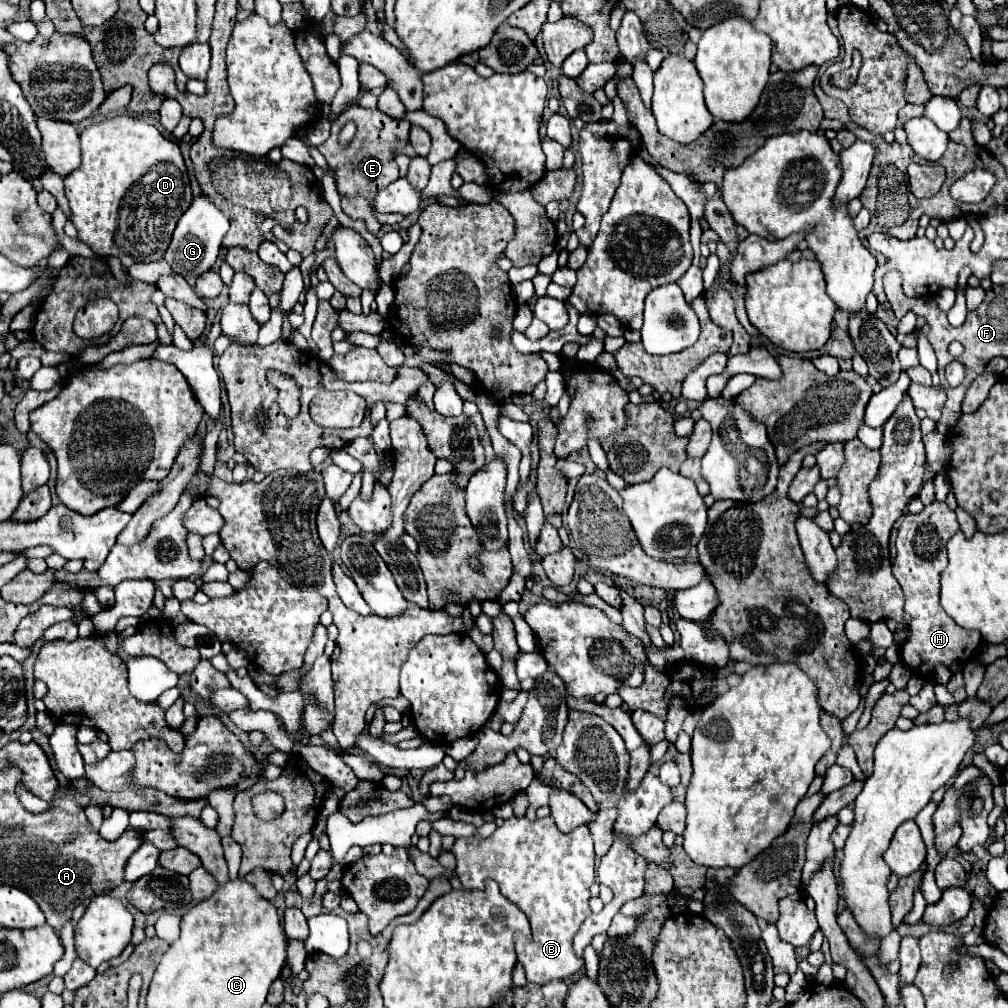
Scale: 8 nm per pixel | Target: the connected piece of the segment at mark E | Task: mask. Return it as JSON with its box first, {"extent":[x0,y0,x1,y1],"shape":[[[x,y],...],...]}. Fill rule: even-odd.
{"extent":[319,105,409,201],"shape":[[[353,105],[345,113],[341,113],[331,123],[331,137],[319,145],[321,155],[327,159],[331,171],[337,179],[337,189],[343,195],[363,195],[371,201],[377,191],[391,185],[395,179],[399,179],[399,169],[395,163],[395,153],[403,151],[403,147],[409,141],[409,123],[407,121],[395,121],[381,113],[379,109],[363,109],[359,105]],[[347,121],[353,121],[357,125],[355,137],[349,141],[347,147],[339,145],[339,133]]]}

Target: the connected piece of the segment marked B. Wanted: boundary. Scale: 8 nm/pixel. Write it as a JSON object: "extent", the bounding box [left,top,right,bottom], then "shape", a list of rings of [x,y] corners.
{"extent":[451,817,595,985],"shape":[[[511,817],[487,839],[481,839],[477,835],[467,839],[465,837],[455,839],[451,853],[457,859],[457,877],[461,879],[463,889],[479,889],[479,885],[483,885],[485,879],[495,879],[499,883],[501,893],[527,915],[531,925],[531,939],[517,935],[515,949],[517,961],[523,963],[527,979],[531,983],[543,985],[551,979],[567,979],[569,975],[573,975],[583,967],[583,961],[577,959],[573,951],[573,937],[581,927],[581,923],[591,913],[589,887],[595,883],[595,853],[587,825],[573,829],[571,833],[561,833],[551,817],[537,821],[529,821],[527,817],[523,819]]]}

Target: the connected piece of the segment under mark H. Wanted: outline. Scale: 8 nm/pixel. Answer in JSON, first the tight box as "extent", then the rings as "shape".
{"extent":[893,501,981,677],"shape":[[[933,501],[921,513],[907,513],[897,531],[897,557],[893,561],[893,575],[905,593],[905,613],[911,615],[909,637],[901,647],[903,663],[919,671],[923,677],[935,671],[937,663],[951,665],[953,661],[969,661],[981,645],[981,633],[959,627],[939,603],[939,579],[947,565],[947,539],[959,531],[955,511],[947,503]]]}

